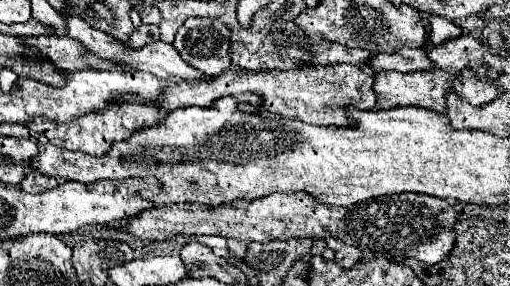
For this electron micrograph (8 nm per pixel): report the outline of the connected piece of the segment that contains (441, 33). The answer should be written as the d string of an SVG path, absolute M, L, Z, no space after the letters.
M431 16L429 26L431 26L429 40L433 42L433 46L441 46L441 42L447 42L449 38L461 36L461 28L455 26L453 22L449 22L447 18L441 18L441 16Z

